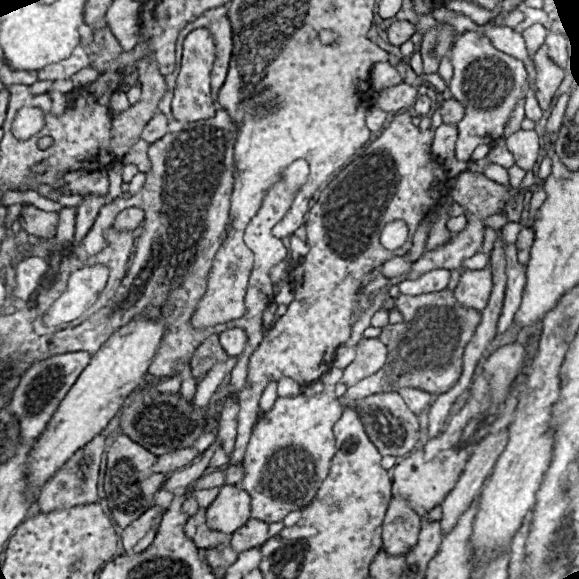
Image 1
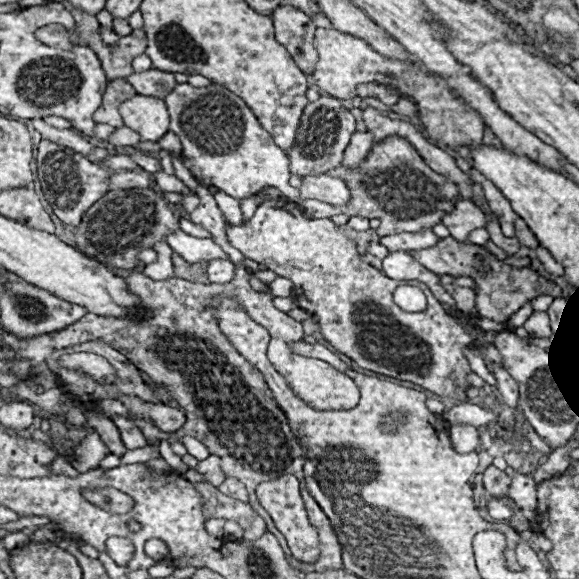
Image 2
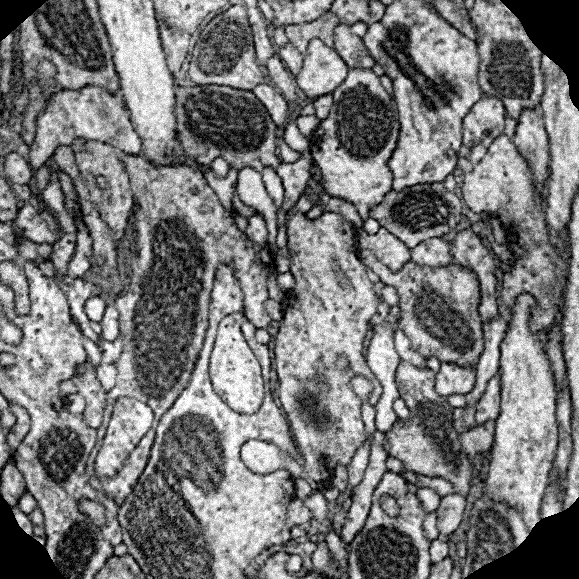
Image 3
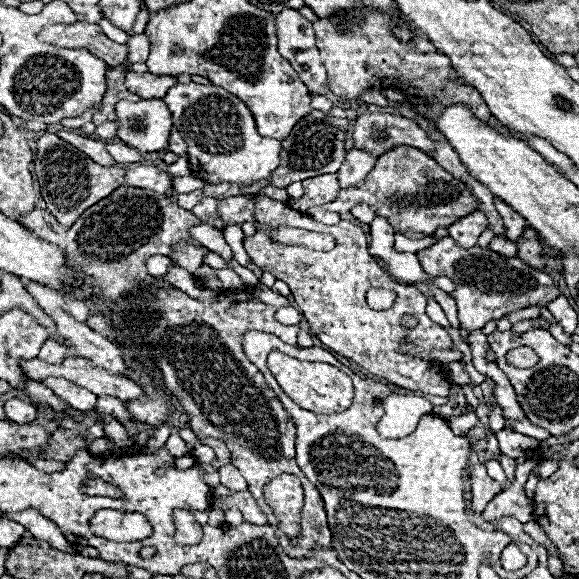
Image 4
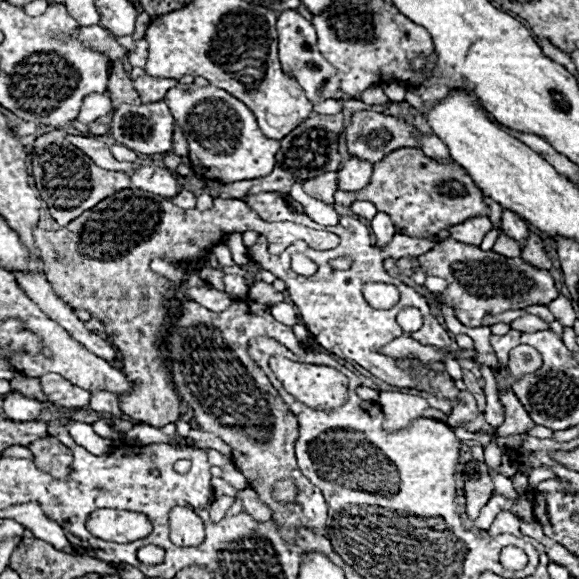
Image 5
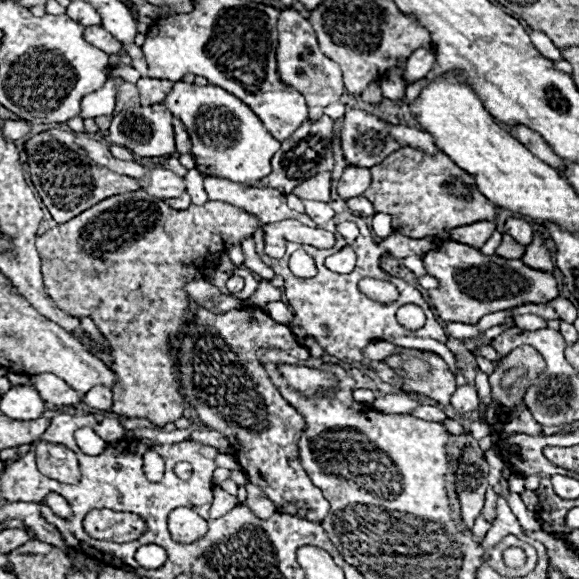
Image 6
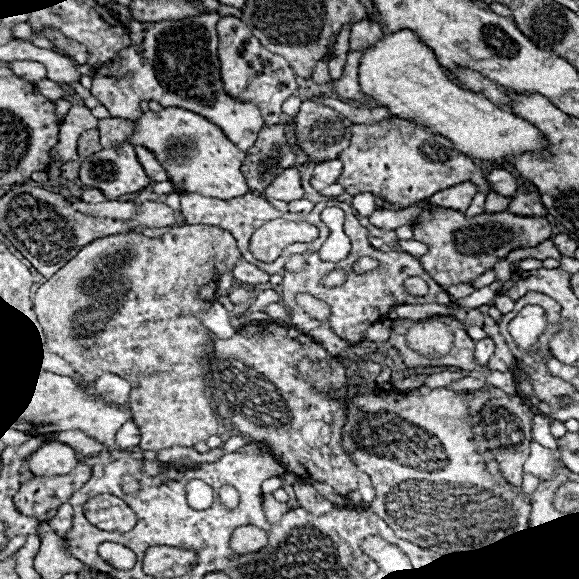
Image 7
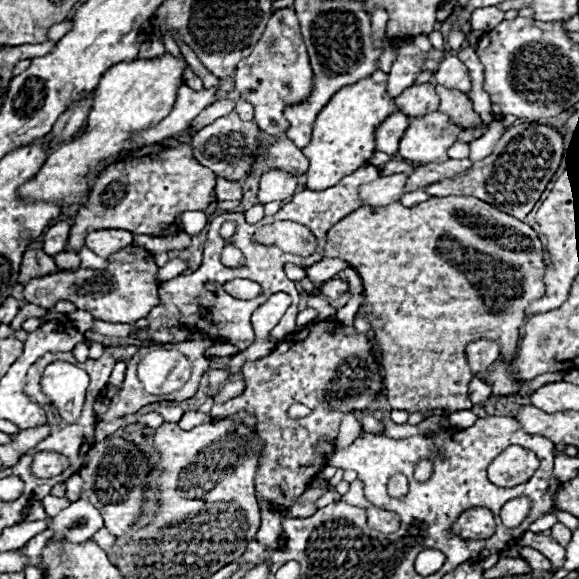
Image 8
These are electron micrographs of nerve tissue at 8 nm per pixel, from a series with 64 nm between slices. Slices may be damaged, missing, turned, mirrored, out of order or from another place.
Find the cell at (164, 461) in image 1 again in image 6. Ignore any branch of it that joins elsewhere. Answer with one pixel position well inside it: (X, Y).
(162, 183)

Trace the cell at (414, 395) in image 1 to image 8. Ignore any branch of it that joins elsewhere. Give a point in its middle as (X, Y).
(224, 190)

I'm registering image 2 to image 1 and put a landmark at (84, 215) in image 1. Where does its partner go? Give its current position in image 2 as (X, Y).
(134, 442)

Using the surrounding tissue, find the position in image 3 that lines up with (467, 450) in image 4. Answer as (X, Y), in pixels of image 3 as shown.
(287, 529)

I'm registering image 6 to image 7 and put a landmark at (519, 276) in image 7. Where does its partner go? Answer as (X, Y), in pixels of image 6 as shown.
(516, 330)

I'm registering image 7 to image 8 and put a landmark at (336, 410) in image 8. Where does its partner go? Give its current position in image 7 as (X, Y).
(271, 418)

